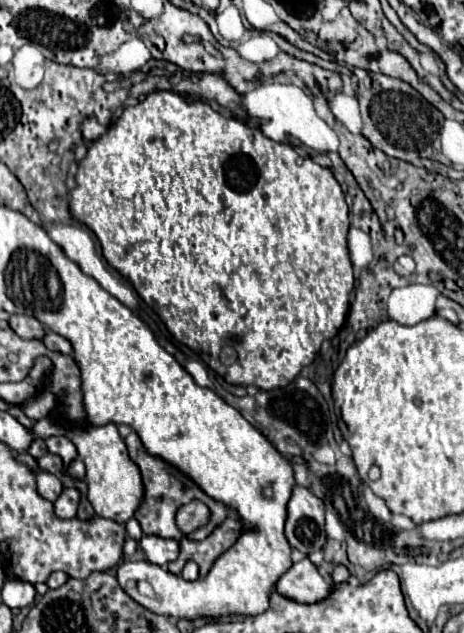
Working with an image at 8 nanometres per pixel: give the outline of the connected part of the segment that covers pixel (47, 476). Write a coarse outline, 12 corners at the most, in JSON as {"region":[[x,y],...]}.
{"region":[[46,471],[36,473],[38,495],[56,501],[62,481]]}

